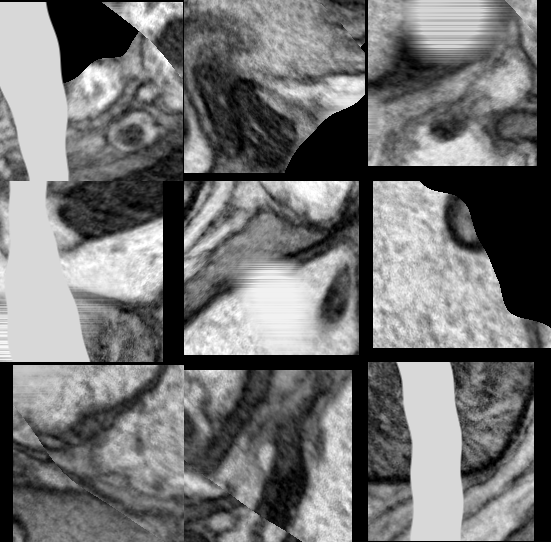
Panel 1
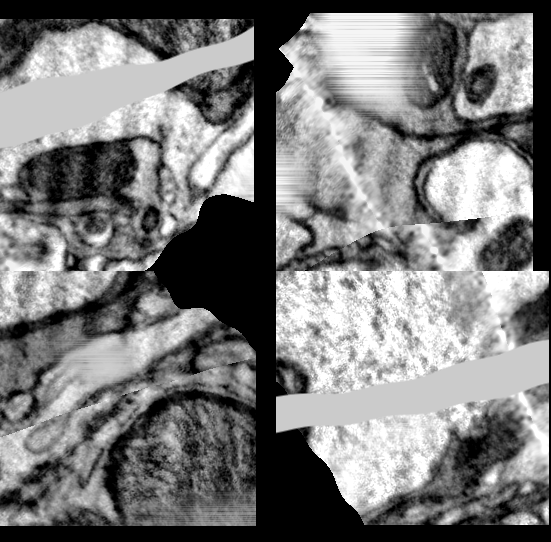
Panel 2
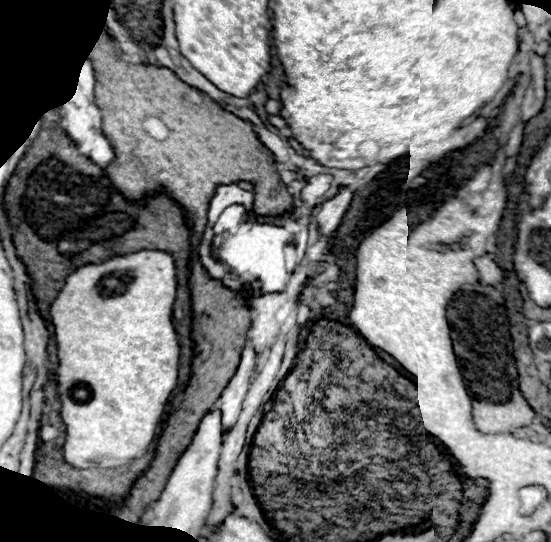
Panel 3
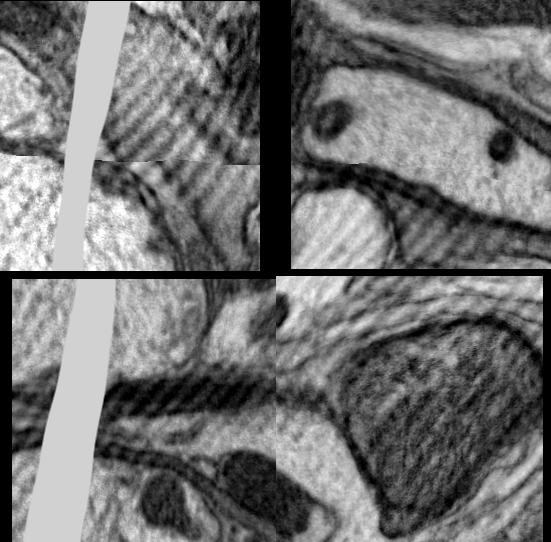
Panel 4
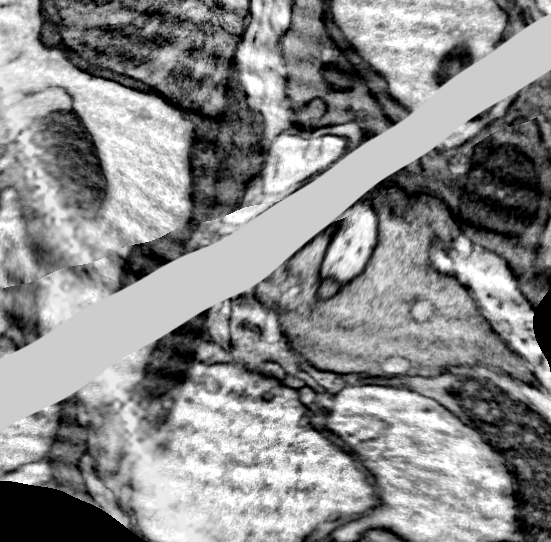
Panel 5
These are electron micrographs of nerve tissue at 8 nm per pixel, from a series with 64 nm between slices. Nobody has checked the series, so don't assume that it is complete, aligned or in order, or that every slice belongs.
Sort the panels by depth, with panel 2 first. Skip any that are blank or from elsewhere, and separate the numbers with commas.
2, 4, 1, 3, 5

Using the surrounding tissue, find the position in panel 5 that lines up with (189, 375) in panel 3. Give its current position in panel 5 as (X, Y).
(329, 32)

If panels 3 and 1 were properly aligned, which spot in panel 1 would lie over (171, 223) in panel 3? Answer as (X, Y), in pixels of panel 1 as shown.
(188, 47)

